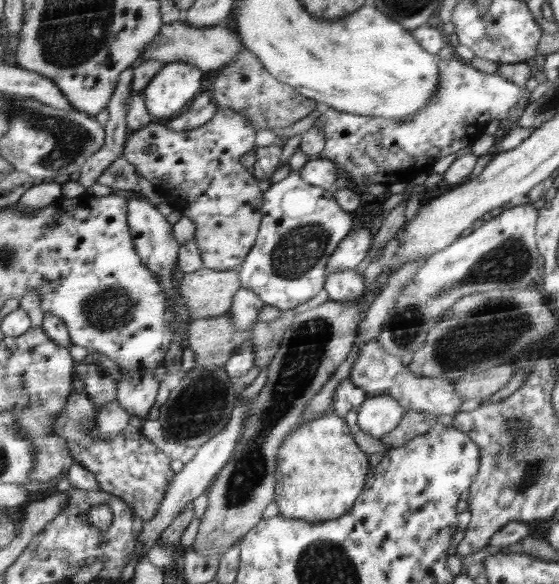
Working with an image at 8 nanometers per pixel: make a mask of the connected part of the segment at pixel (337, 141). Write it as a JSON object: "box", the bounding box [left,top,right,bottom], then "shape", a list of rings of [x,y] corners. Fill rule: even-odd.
{"box":[312,56,530,193],"shape":[[[458,56],[442,59],[440,69],[441,82],[437,96],[429,105],[425,105],[424,109],[414,114],[414,117],[390,120],[390,118],[362,116],[362,114],[350,114],[346,111],[328,108],[312,125],[312,127],[320,128],[324,135],[325,146],[320,156],[333,161],[337,168],[346,171],[350,181],[361,193],[366,191],[368,181],[386,187],[396,182],[408,183],[413,177],[424,172],[422,166],[432,166],[442,157],[454,155],[464,147],[465,143],[472,143],[476,135],[484,134],[490,120],[495,118],[500,121],[508,120],[513,126],[522,116],[530,92],[505,76],[497,72],[494,74],[481,72]]]}

